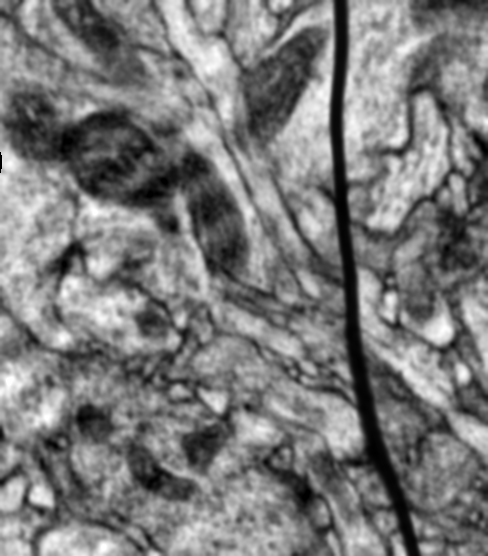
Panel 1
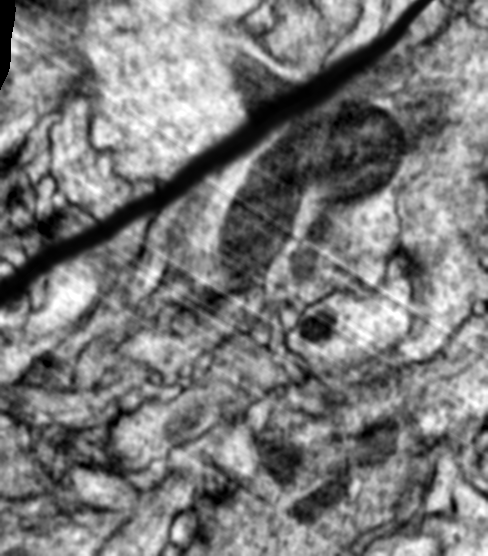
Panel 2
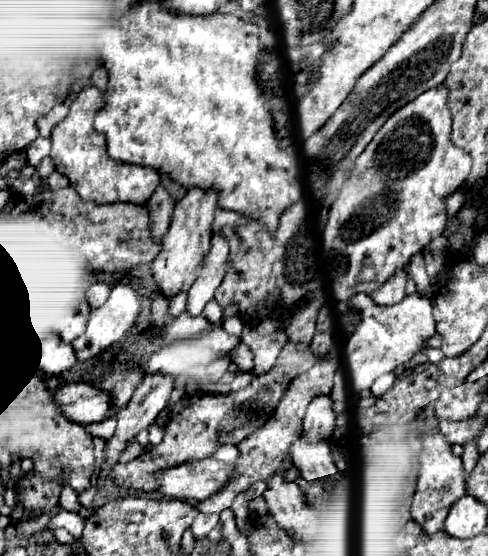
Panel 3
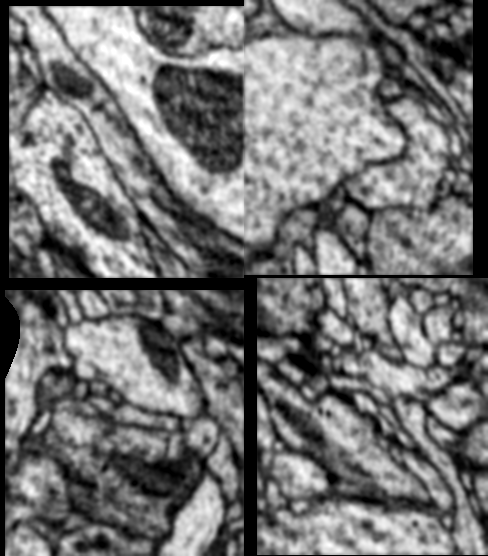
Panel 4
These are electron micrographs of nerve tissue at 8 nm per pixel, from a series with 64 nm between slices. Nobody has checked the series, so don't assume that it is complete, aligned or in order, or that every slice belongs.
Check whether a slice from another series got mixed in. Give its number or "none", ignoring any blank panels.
none

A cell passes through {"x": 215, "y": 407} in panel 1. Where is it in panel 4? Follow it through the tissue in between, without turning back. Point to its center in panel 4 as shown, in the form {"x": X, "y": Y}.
{"x": 221, "y": 462}

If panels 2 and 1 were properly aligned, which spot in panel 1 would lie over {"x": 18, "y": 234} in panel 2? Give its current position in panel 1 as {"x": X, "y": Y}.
{"x": 487, "y": 227}

